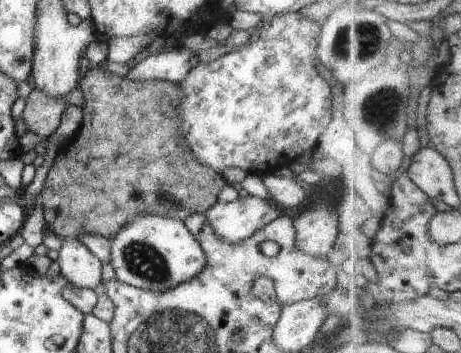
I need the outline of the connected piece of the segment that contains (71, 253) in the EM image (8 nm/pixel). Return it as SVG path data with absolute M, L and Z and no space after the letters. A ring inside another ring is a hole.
M63 239L61 248L56 252L59 273L62 278L75 287L93 289L101 279L101 261L79 240Z

